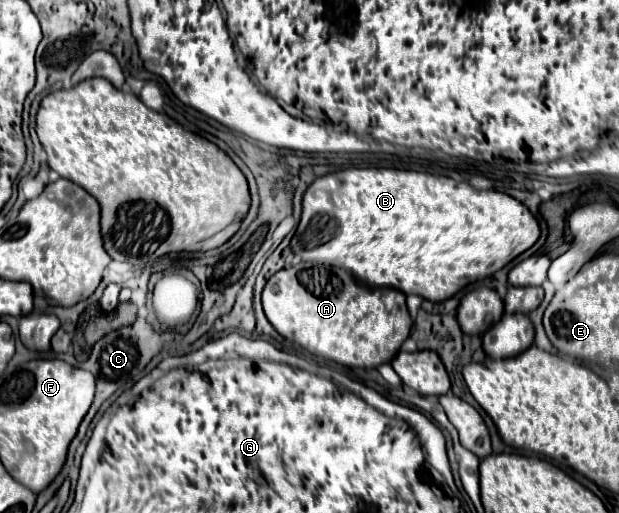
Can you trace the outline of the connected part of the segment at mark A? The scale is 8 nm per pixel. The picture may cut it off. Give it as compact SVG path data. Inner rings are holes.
M299 262L297 266L283 268L273 274L263 288L263 310L267 320L283 338L293 340L311 354L335 360L351 368L377 368L379 364L391 362L413 326L403 292L395 288L363 286L355 282L347 270L317 262Z

